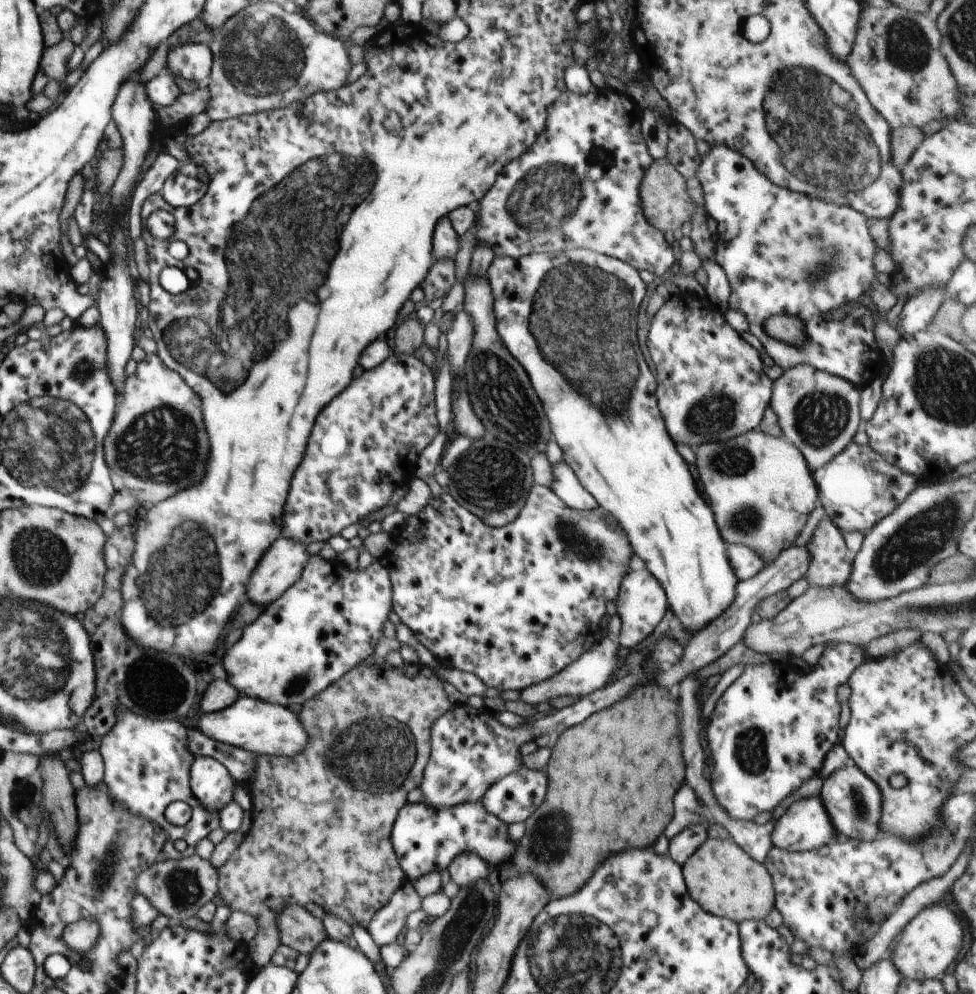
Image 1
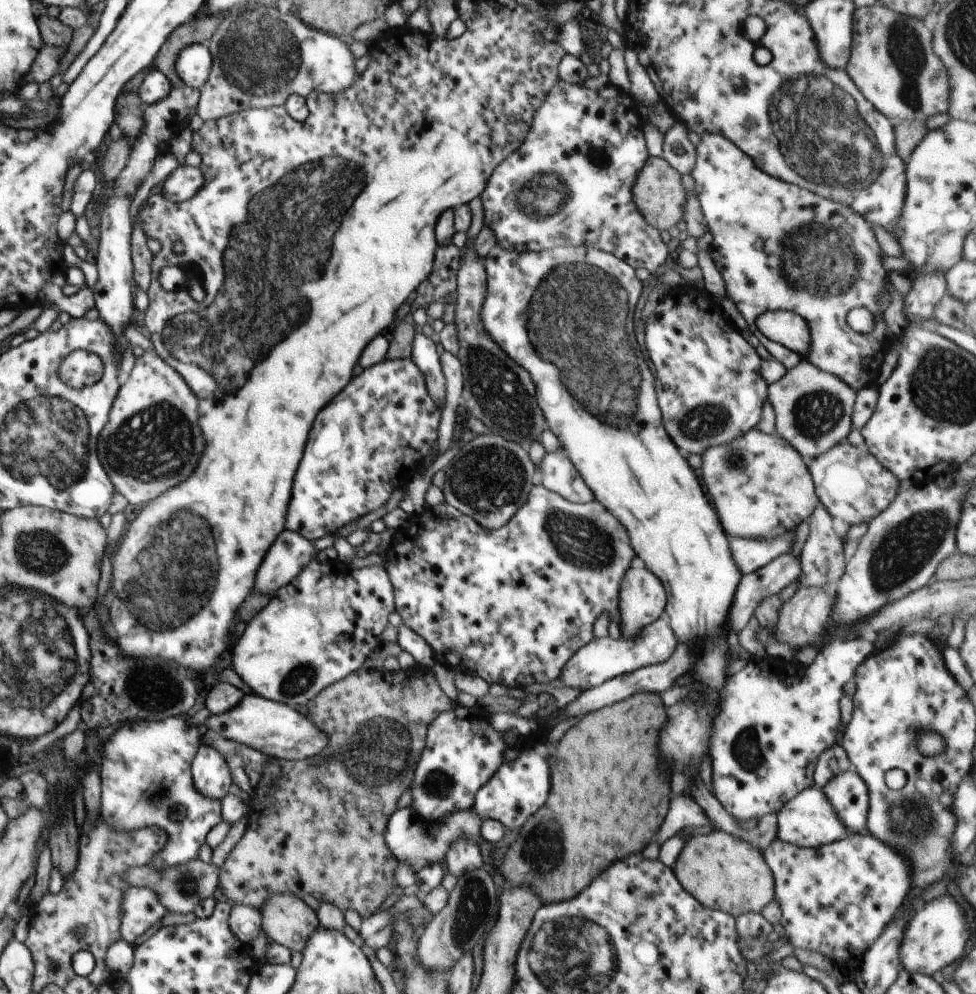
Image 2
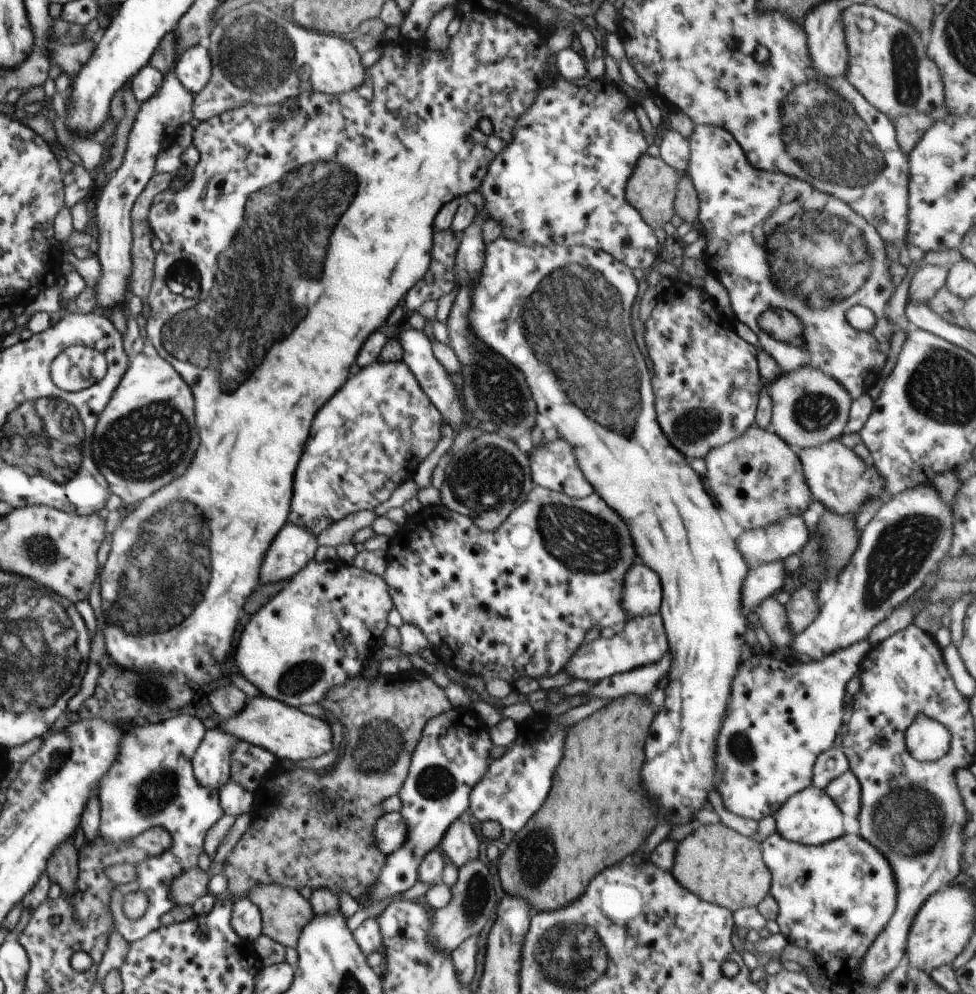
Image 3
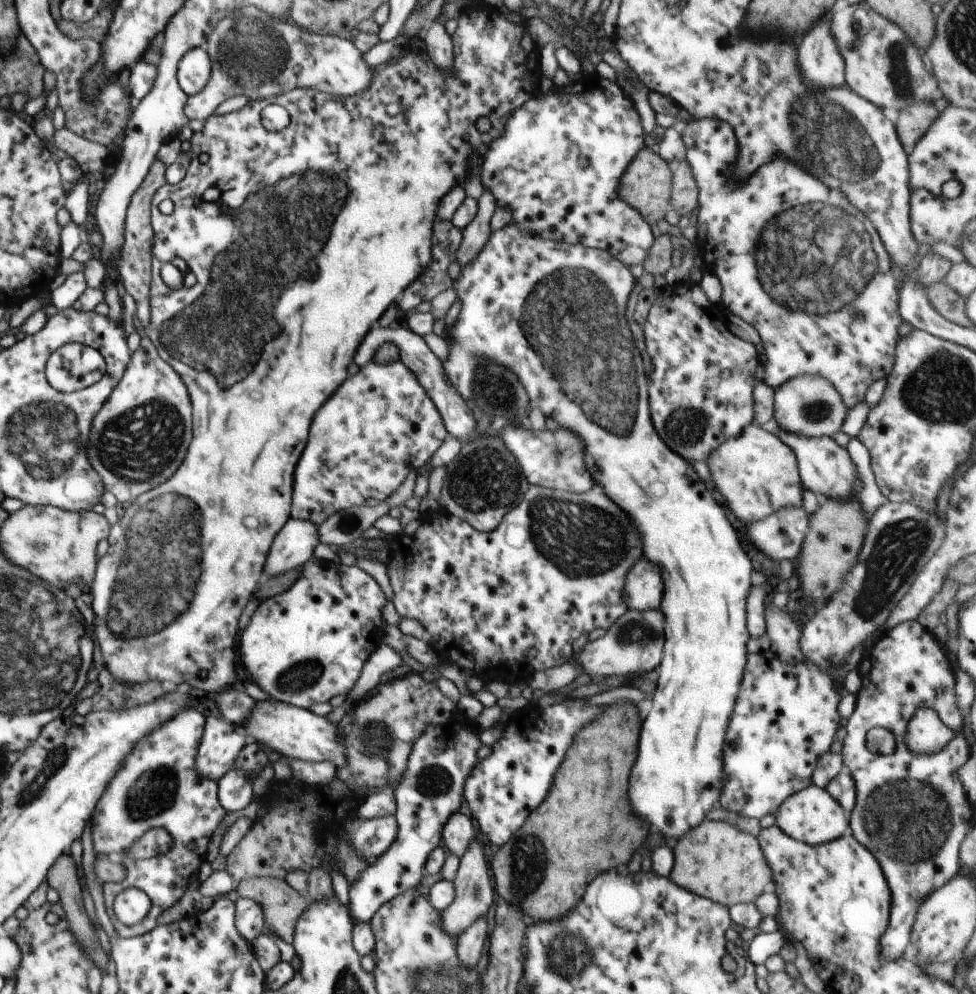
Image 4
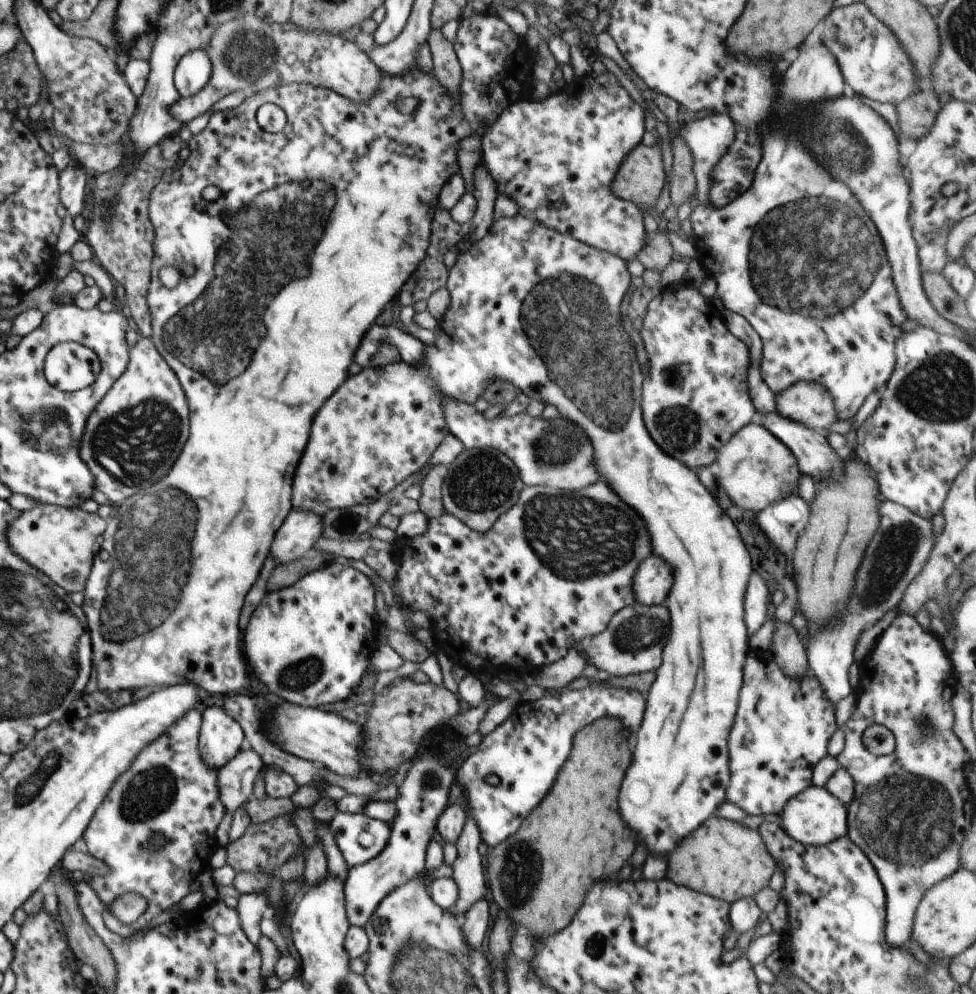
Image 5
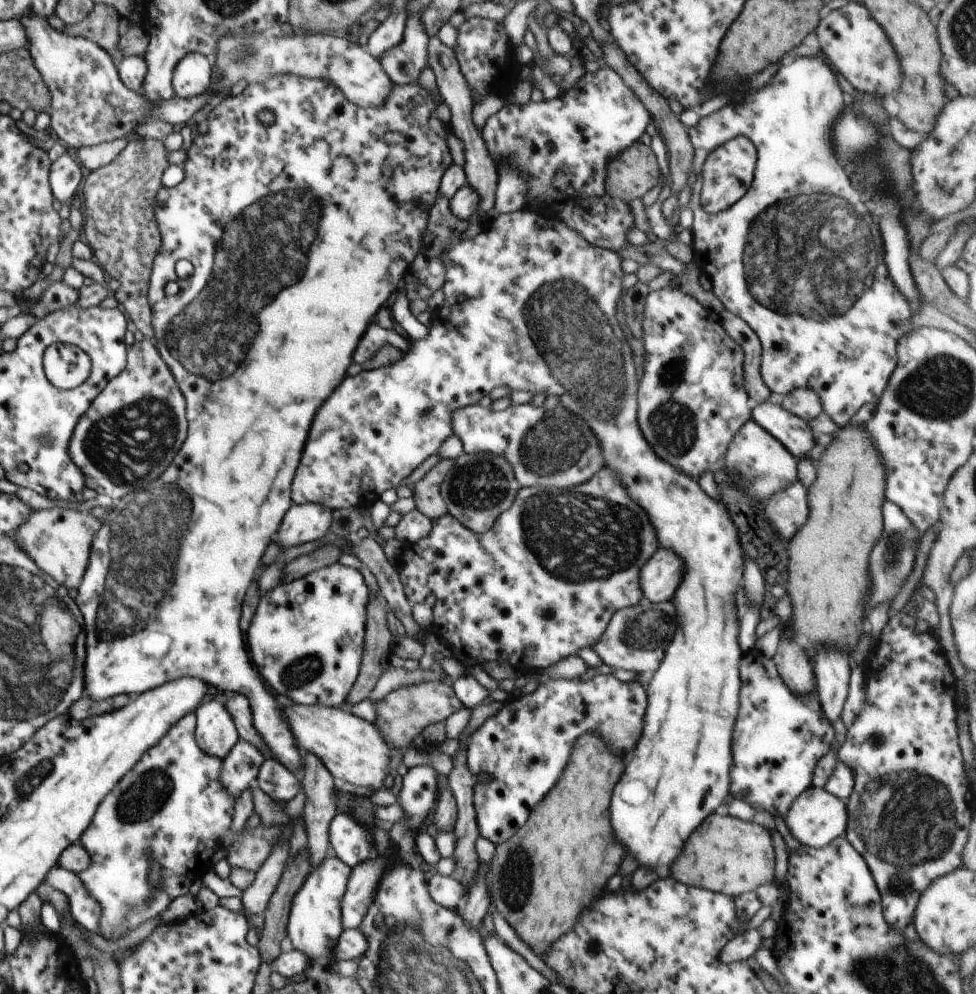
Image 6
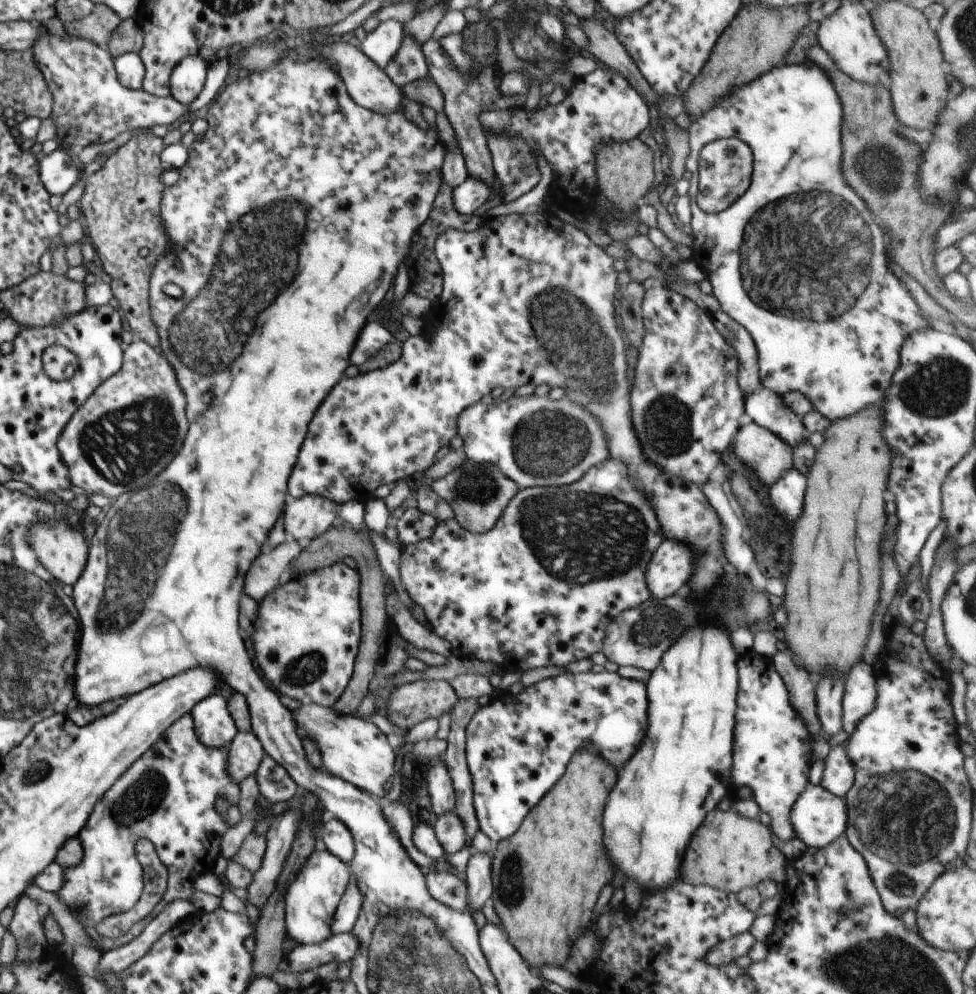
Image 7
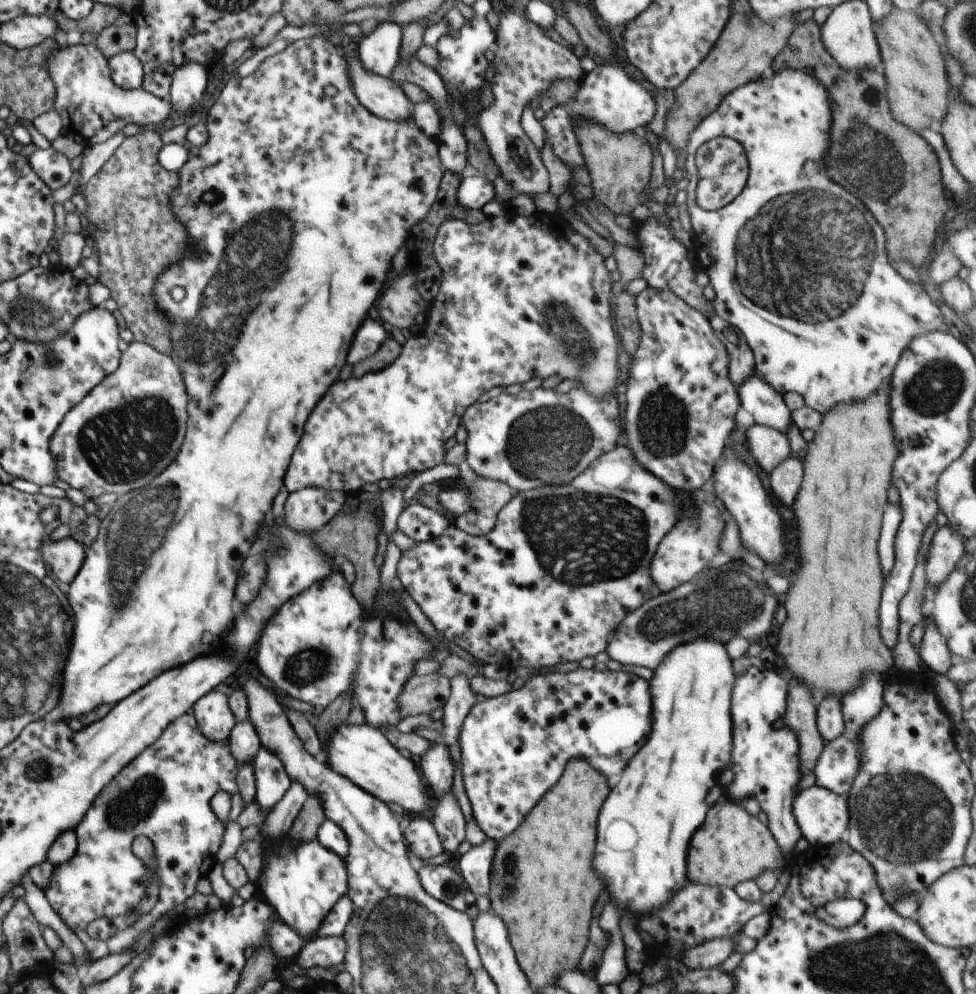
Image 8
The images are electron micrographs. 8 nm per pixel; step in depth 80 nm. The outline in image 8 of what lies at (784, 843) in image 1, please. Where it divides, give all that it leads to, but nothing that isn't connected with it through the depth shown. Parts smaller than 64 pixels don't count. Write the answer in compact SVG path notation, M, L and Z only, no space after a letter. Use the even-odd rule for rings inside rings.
M816 784L802 788L793 800L794 818L801 830L801 836L806 838L810 846L833 845L835 842L846 839L849 825L849 806L847 799L830 792L827 788Z

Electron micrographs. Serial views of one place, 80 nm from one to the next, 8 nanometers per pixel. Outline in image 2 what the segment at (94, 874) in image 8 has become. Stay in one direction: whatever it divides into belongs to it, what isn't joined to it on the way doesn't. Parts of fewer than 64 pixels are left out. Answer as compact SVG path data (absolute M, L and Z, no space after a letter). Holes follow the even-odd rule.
M168 717L163 721L138 720L120 726L103 744L101 760L101 801L100 812L105 823L115 831L133 831L146 827L160 827L166 831L168 840L165 847L156 854L150 865L161 869L194 860L198 849L205 843L206 834L222 821L221 802L208 798L195 789L191 773L191 762L201 746L198 729L191 726L188 718ZM183 804L188 814L181 822L170 820L170 808ZM131 886L123 896L121 938L132 944L166 914L158 895L146 887Z

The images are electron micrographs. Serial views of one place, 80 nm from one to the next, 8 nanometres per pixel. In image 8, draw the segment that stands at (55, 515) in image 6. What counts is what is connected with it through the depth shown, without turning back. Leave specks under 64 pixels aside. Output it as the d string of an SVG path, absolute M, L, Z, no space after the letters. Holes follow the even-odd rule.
M46 537L41 546L41 555L45 566L60 580L60 583L70 584L85 561L86 547L72 537L52 540Z

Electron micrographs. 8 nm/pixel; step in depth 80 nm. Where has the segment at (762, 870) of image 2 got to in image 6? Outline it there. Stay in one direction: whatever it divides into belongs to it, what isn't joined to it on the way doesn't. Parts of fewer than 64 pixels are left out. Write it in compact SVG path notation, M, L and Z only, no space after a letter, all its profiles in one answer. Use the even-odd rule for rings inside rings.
M710 814L710 818L706 818L706 822L698 826L692 838L686 840L684 850L670 866L670 872L672 878L676 878L678 882L722 893L734 899L741 894L755 891L760 885L772 883L774 868L776 854L771 834L766 828L731 816ZM708 858L712 860L708 862Z

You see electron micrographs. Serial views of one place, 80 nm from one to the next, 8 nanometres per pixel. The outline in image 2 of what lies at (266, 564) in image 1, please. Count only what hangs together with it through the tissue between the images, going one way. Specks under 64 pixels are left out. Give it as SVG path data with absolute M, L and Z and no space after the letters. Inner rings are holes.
M285 529L272 543L258 567L252 593L274 596L278 589L290 584L302 572L314 558L312 554L313 542Z

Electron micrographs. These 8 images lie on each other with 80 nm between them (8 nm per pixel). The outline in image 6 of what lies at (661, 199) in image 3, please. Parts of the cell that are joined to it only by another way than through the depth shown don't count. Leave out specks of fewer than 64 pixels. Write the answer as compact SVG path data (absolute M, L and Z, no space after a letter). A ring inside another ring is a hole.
M634 143L609 162L606 192L626 203L642 198L659 182L663 172L658 163L651 147Z

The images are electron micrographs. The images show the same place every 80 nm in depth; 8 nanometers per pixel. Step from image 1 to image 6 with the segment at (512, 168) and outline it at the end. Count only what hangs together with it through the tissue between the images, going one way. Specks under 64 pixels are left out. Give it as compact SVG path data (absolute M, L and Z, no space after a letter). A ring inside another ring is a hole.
M603 65L595 73L586 72L569 90L549 101L543 100L537 103L530 100L524 104L505 104L488 119L481 135L497 168L498 163L502 165L511 163L518 171L529 175L525 202L536 200L540 206L552 204L554 196L558 196L554 188L556 190L564 188L564 194L560 194L564 206L560 214L562 218L559 220L570 230L580 234L590 245L618 253L630 244L626 234L630 228L635 227L634 217L628 203L612 198L606 192L607 167L611 159L618 157L629 146L639 142L638 139L646 132L646 126L652 120L649 110L640 102L632 89L624 84L620 75Z

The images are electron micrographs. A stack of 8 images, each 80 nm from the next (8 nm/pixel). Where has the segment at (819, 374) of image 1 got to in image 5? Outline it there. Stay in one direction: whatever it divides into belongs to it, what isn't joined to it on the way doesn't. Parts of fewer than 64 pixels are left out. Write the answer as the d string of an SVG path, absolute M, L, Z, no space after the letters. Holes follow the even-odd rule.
M795 382L780 393L775 405L779 415L819 433L828 434L828 428L839 420L833 396L819 382Z

